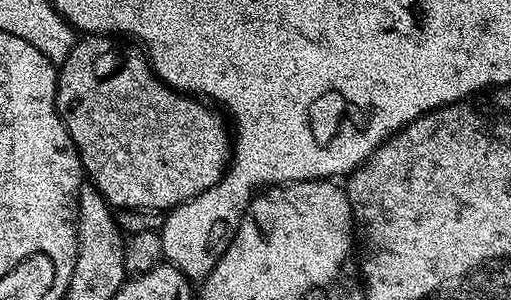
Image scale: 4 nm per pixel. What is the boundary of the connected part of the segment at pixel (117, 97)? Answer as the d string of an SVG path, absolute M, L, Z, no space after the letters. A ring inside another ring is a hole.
M89 34L78 39L73 45L71 54L59 65L57 73L57 112L61 115L74 146L77 147L77 157L81 159L84 175L103 194L103 198L117 210L172 210L178 204L186 204L191 198L203 194L211 186L215 186L225 175L231 159L231 128L226 117L216 107L202 102L186 93L169 88L153 72L149 58L140 47L128 48L128 43L114 38L109 34Z

